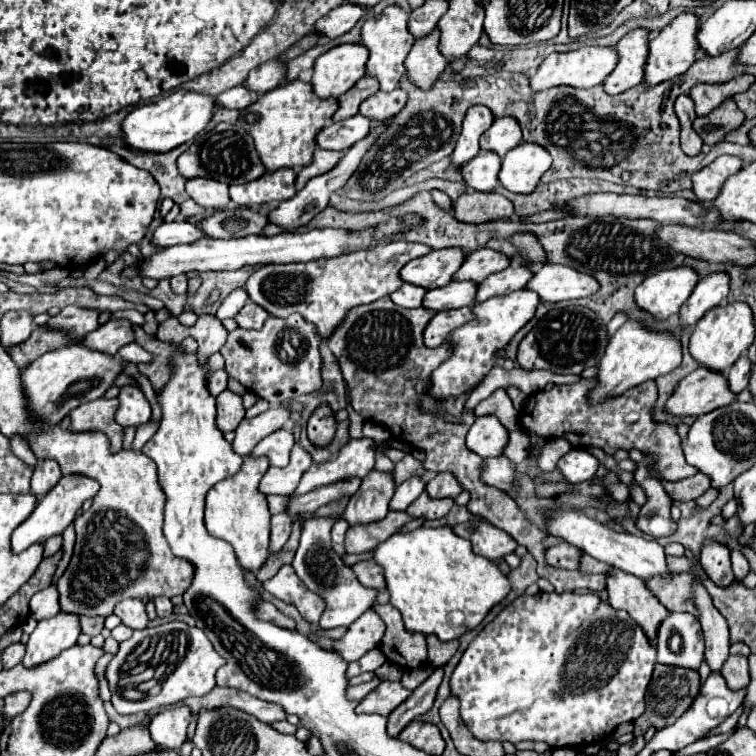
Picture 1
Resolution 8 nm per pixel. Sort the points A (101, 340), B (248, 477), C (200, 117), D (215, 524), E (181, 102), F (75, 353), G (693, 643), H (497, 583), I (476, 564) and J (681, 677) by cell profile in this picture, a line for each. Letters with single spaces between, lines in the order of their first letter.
A
B D
C E
F
G
H I
J

